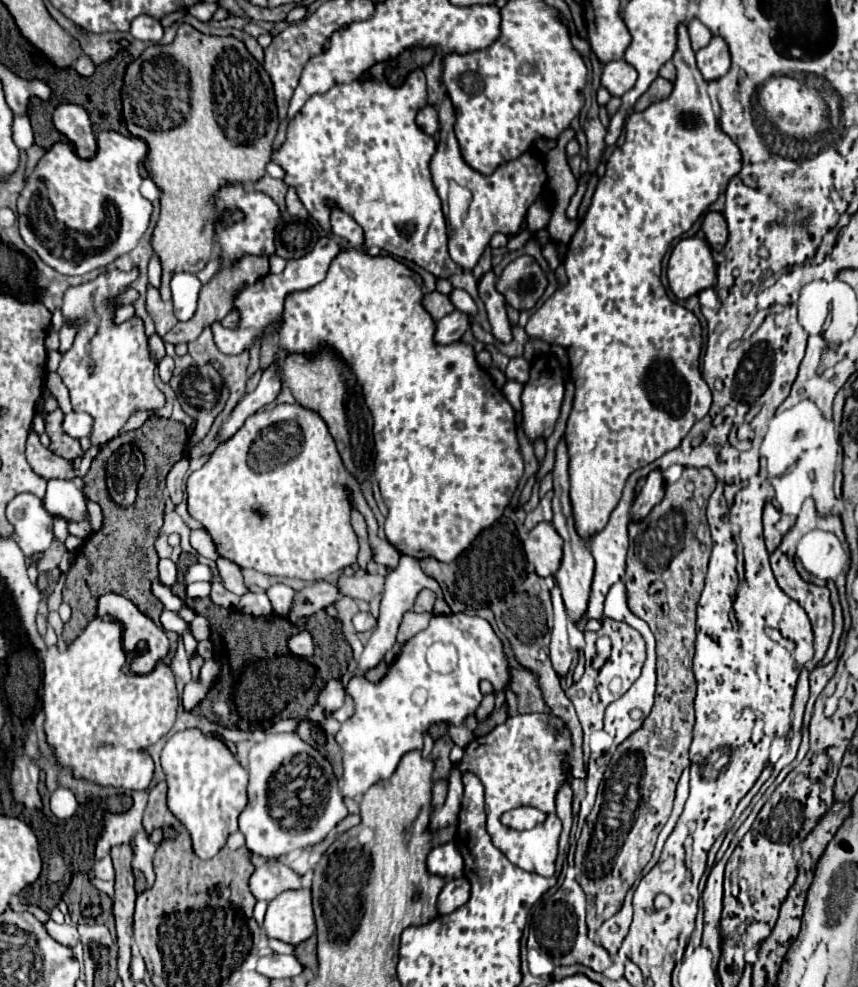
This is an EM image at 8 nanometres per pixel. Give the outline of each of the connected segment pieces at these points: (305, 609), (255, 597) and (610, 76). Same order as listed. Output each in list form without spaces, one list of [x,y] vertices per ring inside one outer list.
[[[316,582],[312,586],[296,590],[292,608],[284,618],[290,620],[290,624],[298,626],[304,618],[310,618],[318,610],[324,610],[324,608],[336,604],[338,600],[340,600],[340,592],[338,592],[338,588],[334,584]]]
[[[248,592],[240,598],[240,606],[238,606],[244,614],[252,614],[252,616],[272,616],[274,608],[272,602],[268,600],[268,596],[264,592]]]
[[[614,60],[608,62],[604,66],[602,72],[602,86],[612,94],[612,96],[622,96],[624,92],[628,92],[636,82],[636,72],[630,64],[626,64],[624,60]]]

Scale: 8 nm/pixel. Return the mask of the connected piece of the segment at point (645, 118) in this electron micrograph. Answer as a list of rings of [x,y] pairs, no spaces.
[[[686,24],[678,26],[678,48],[672,56],[672,62],[676,66],[677,76],[674,81],[674,90],[666,100],[660,100],[658,104],[652,104],[650,108],[646,108],[644,112],[634,112],[630,114],[630,118],[626,120],[626,142],[622,146],[618,146],[612,156],[606,162],[606,174],[598,180],[592,204],[584,216],[584,220],[580,222],[576,234],[572,236],[568,248],[566,248],[566,260],[564,260],[564,268],[566,268],[566,276],[568,276],[568,284],[560,286],[552,298],[548,298],[542,308],[538,312],[532,314],[532,318],[526,324],[526,334],[530,338],[540,338],[548,344],[558,344],[562,348],[566,348],[568,358],[570,358],[570,376],[574,380],[574,404],[572,404],[572,412],[568,418],[568,426],[566,426],[566,444],[568,444],[568,452],[570,452],[570,500],[572,500],[572,510],[574,510],[574,518],[576,518],[576,528],[578,534],[582,538],[590,538],[592,534],[600,532],[606,522],[610,512],[616,508],[620,496],[622,496],[622,488],[628,480],[628,476],[654,462],[656,458],[660,458],[662,454],[674,450],[684,436],[690,432],[690,428],[702,420],[712,404],[712,396],[710,396],[710,388],[704,382],[702,374],[700,374],[700,348],[702,348],[702,328],[698,318],[682,308],[676,306],[668,294],[666,288],[660,282],[660,264],[664,254],[668,252],[672,240],[676,236],[682,236],[686,230],[690,230],[690,226],[696,222],[696,218],[708,210],[710,204],[716,202],[716,198],[726,190],[726,184],[732,176],[736,176],[742,168],[742,156],[738,146],[730,140],[730,136],[726,136],[720,126],[718,120],[712,112],[712,104],[706,92],[706,80],[702,78],[702,74],[698,72],[696,66],[696,58],[694,58],[694,50],[690,48],[690,38],[686,32]]]

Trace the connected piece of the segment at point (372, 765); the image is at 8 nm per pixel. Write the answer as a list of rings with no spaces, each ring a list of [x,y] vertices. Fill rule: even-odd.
[[[468,614],[434,616],[426,630],[422,630],[420,634],[416,634],[414,638],[410,638],[404,644],[398,660],[390,666],[388,674],[382,678],[380,684],[372,684],[362,676],[352,678],[346,690],[354,698],[356,710],[354,710],[354,716],[350,720],[346,720],[340,728],[340,732],[336,734],[336,742],[340,744],[342,754],[344,754],[344,774],[338,782],[342,796],[344,798],[360,798],[372,784],[390,778],[392,772],[396,770],[400,758],[406,752],[422,748],[422,734],[434,722],[444,720],[448,724],[460,726],[464,722],[464,718],[470,712],[474,712],[482,700],[482,694],[478,688],[478,682],[482,678],[490,680],[494,690],[504,690],[510,682],[508,662],[504,658],[502,644],[498,640],[498,636],[494,634],[492,626],[484,618],[468,616]]]

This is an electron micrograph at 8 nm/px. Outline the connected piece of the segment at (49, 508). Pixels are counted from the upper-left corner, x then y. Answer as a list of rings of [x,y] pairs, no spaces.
[[[76,477],[73,480],[48,480],[46,496],[42,498],[44,510],[52,518],[62,518],[66,522],[78,522],[88,518],[88,498],[82,492],[86,486],[84,477]]]

